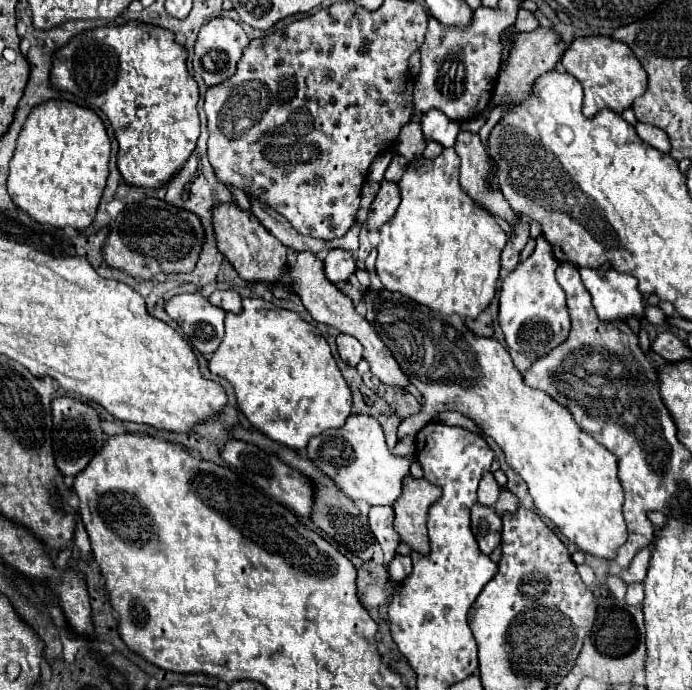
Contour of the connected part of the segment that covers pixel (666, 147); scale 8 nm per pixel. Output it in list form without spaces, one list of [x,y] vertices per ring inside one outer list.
[[[638,122],[638,124],[636,124],[636,132],[638,132],[638,136],[640,136],[646,144],[654,146],[656,150],[660,150],[660,152],[670,152],[670,138],[668,138],[668,134],[666,134],[664,130],[660,130],[660,128],[652,126],[652,124],[642,124],[642,122]]]

